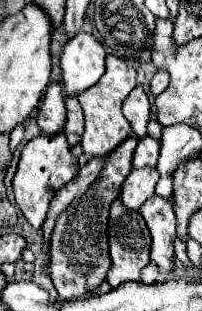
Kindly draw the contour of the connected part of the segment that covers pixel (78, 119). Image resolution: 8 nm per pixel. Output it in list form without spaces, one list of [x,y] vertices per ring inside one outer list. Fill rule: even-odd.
[[[67,96],[65,106],[67,106],[67,122],[63,132],[67,136],[69,146],[75,146],[81,142],[81,134],[83,134],[83,110],[77,96]]]

